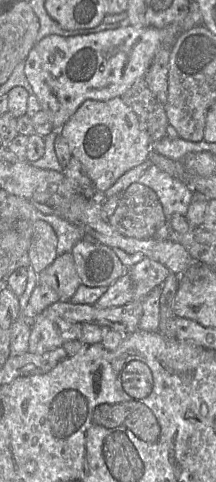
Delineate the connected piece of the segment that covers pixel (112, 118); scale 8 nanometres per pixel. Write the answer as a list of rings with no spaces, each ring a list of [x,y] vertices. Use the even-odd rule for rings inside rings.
[[[121,97],[107,101],[84,101],[63,125],[61,135],[99,195],[104,195],[124,173],[147,160],[151,147],[151,141],[141,129],[138,117]]]

